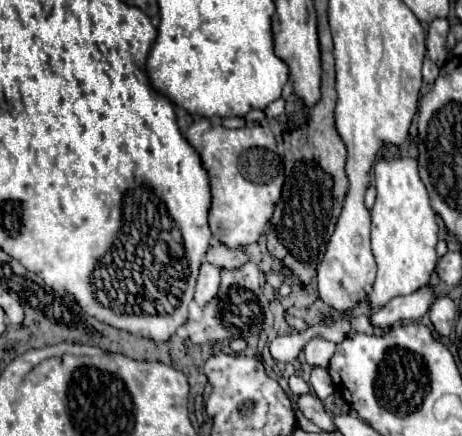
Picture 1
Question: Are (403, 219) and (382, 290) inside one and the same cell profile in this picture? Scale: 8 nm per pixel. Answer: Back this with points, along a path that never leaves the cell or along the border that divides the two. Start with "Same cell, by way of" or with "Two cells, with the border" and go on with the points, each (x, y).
Same cell, by way of (397, 255)

